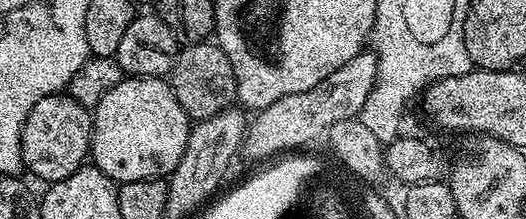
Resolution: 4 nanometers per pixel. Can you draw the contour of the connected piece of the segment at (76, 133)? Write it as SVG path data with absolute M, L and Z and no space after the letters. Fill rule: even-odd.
M69 93L41 97L41 101L37 101L37 105L33 105L21 133L24 168L28 172L31 170L37 178L44 179L44 184L50 185L69 177L78 167L84 166L88 162L91 149L92 118L92 112L88 108L82 107Z

